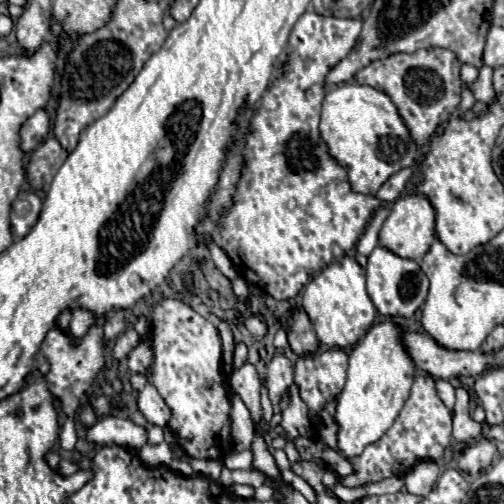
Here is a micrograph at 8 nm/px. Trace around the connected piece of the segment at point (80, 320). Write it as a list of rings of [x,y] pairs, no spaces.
[[[76,308],[74,314],[72,314],[72,322],[70,322],[70,332],[76,334],[76,336],[82,336],[90,326],[92,322],[96,320],[96,314],[92,310],[86,310],[86,308]]]

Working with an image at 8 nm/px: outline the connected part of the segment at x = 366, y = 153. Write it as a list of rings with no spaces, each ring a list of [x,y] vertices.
[[[344,84],[328,90],[322,102],[320,136],[328,146],[328,154],[346,168],[352,190],[368,196],[374,196],[400,168],[414,164],[418,156],[418,148],[412,144],[396,106],[384,92],[372,86]]]

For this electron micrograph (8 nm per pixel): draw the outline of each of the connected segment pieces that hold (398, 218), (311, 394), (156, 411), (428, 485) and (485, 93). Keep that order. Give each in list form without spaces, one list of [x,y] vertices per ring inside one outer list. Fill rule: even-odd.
[[[404,194],[390,208],[390,214],[382,224],[380,244],[384,244],[388,250],[396,252],[402,258],[410,258],[410,260],[420,262],[424,252],[428,252],[430,244],[436,240],[434,220],[436,220],[434,206],[430,204],[430,200],[424,194]]]
[[[340,348],[298,358],[294,366],[294,380],[300,386],[300,396],[306,402],[310,416],[314,414],[314,422],[316,412],[342,392],[346,368],[348,354]]]
[[[146,384],[146,388],[140,392],[140,396],[138,396],[138,408],[144,414],[144,418],[148,422],[156,424],[156,426],[164,426],[172,418],[172,410],[160,398],[158,390],[152,384]]]
[[[422,460],[420,464],[414,464],[406,474],[406,488],[414,496],[428,496],[438,476],[440,476],[438,464],[432,460]]]
[[[484,64],[478,71],[478,80],[474,82],[474,98],[488,106],[495,99],[492,83],[493,69]]]

